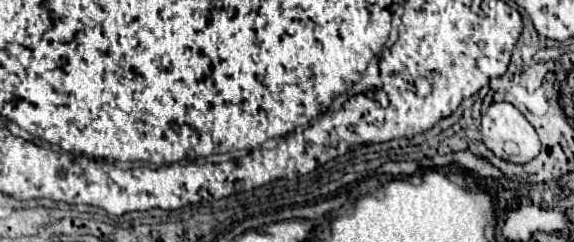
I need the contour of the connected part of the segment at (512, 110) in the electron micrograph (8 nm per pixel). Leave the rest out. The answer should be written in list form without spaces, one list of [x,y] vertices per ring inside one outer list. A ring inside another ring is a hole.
[[[492,102],[482,116],[484,144],[498,156],[524,164],[538,156],[540,140],[534,126],[510,102]]]

